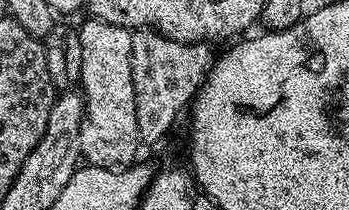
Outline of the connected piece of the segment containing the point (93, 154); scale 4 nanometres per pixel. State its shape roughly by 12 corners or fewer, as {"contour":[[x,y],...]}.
{"contour":[[87,17],[81,157],[139,156],[132,33]]}

